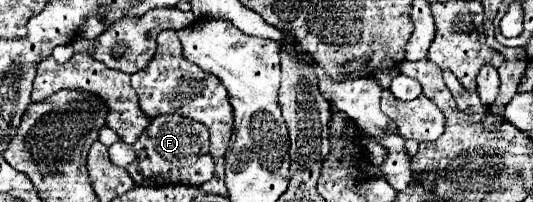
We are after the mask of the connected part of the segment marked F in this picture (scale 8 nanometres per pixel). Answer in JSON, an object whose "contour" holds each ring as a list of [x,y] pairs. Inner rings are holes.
{"contour":[[[162,114],[152,118],[150,126],[134,142],[136,160],[126,168],[138,186],[186,184],[200,186],[214,176],[214,160],[208,154],[208,130],[180,114]]]}

